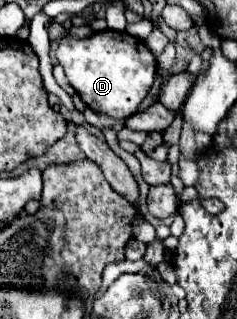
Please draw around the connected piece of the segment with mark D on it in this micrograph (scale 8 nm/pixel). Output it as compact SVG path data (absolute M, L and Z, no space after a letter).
M105 29L87 39L65 37L59 41L55 57L83 103L89 109L115 119L127 119L137 111L157 75L157 59L151 49L143 39L137 39L125 31Z

